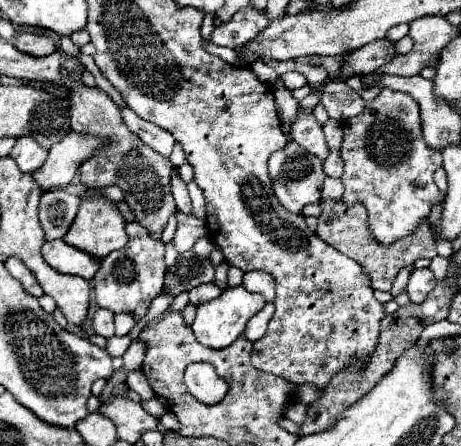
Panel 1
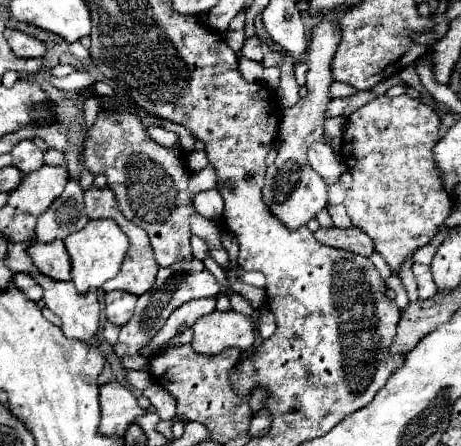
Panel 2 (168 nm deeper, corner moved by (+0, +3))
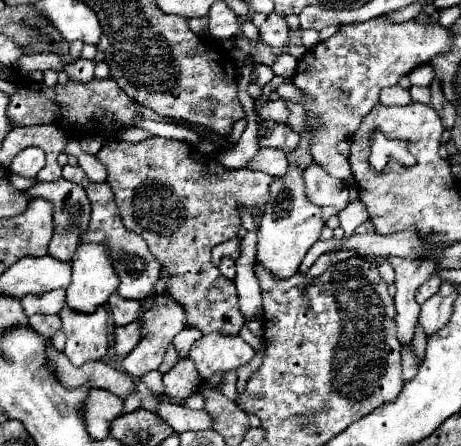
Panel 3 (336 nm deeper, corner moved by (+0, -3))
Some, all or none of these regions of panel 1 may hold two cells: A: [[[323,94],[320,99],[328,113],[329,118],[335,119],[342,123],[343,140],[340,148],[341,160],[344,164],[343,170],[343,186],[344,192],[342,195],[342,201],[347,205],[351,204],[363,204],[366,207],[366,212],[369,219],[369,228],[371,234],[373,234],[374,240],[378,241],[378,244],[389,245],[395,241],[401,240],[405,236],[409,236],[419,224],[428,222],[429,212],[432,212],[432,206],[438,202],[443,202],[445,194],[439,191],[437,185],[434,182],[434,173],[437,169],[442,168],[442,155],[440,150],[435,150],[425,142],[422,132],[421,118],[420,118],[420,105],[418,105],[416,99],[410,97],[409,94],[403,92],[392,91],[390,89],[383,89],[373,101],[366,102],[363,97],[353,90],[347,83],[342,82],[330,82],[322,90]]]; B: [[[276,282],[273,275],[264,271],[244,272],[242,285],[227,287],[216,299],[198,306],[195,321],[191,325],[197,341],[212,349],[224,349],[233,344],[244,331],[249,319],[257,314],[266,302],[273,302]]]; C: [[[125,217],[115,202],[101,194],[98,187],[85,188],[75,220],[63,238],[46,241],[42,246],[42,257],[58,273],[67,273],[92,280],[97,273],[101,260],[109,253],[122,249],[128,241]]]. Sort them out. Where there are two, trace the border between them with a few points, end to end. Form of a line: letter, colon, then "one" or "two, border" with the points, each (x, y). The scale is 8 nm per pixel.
A: two, border (366, 102), (359, 113), (349, 116), (342, 123)
B: two, border (242, 283), (249, 290), (258, 292), (266, 301)
C: two, border (63, 238), (74, 247), (86, 251), (100, 260)

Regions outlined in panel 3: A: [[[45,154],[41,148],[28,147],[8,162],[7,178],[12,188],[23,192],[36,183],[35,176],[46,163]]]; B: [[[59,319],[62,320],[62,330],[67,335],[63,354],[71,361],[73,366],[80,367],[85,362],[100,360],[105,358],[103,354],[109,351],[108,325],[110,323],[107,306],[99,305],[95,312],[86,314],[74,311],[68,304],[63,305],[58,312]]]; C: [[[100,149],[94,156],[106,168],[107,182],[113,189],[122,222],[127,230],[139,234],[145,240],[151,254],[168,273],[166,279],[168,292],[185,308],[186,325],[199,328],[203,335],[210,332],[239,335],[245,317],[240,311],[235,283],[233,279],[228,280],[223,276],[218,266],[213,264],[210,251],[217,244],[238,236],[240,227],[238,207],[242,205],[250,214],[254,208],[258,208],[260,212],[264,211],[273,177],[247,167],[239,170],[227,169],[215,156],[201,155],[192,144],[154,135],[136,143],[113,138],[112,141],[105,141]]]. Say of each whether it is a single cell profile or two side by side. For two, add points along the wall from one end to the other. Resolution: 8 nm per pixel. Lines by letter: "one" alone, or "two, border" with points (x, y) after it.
A: two, border (8, 171), (14, 171), (24, 177), (34, 177)
B: one
C: one

